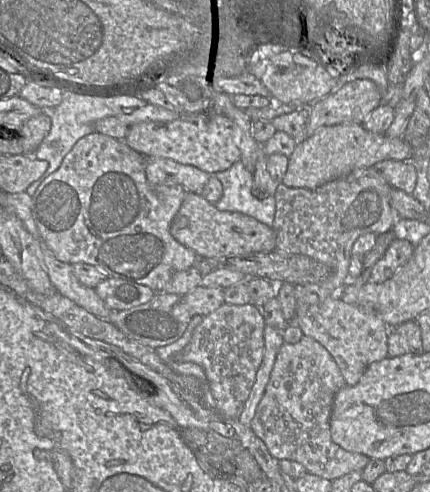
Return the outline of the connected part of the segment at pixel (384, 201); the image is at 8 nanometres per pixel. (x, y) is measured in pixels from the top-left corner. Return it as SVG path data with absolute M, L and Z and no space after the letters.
M373 167L356 169L342 178L330 181L315 189L289 188L288 186L282 183L278 184L277 190L275 192L276 211L275 211L275 218L274 218L274 224L273 224L273 230L275 231L275 234L276 234L276 250L275 251L279 253L285 253L285 254L306 255L319 262L324 263L325 265L329 266L332 270L330 277L321 283L296 286L297 315L305 314L310 306L321 303L330 296L338 295L339 291L350 281L349 265L350 265L350 260L352 257L352 247L359 236L366 234L366 233L374 233L378 235L378 234L385 233L391 230L393 223L395 222L395 219L396 219L396 214L390 205L391 189L392 189L391 185Z

